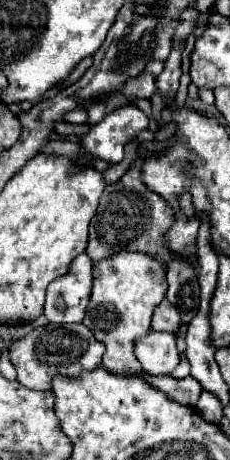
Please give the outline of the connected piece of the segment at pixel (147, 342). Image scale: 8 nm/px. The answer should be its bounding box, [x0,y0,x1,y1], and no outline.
[135,332,179,374]

